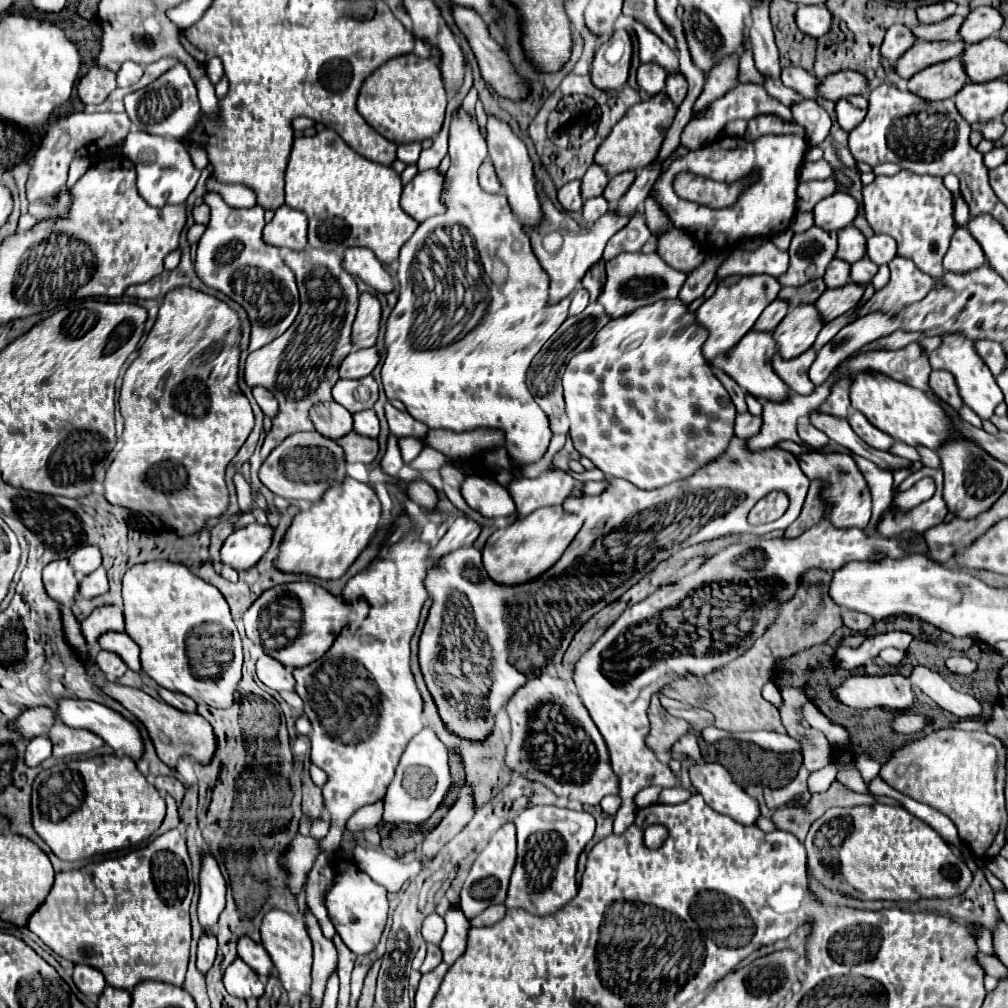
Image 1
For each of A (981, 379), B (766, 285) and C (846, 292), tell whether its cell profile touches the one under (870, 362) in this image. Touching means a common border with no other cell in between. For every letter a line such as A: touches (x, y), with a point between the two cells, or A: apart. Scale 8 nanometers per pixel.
A: touches (929, 361)
B: apart
C: apart

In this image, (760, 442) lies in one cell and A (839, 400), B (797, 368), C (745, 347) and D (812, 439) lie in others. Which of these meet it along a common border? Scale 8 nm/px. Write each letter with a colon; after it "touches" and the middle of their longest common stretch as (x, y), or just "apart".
A: touches (827, 396)
B: touches (803, 394)
C: touches (777, 401)
D: touches (797, 431)

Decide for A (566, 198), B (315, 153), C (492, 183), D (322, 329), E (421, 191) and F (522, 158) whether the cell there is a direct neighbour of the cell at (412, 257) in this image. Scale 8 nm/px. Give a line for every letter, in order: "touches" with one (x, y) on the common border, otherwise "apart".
A: apart
B: touches (405, 242)
C: touches (479, 182)
D: apart
E: touches (444, 202)
F: touches (511, 209)

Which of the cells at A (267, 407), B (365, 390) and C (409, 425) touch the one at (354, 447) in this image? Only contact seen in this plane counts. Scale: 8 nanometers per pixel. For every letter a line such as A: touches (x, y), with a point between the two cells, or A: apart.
A: apart
B: apart
C: apart

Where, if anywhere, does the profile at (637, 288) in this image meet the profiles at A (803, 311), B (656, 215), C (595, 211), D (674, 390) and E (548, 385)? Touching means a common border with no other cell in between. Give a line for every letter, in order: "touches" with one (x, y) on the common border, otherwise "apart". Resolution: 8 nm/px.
A: apart
B: touches (648, 253)
C: apart
D: touches (643, 305)
E: touches (604, 309)

